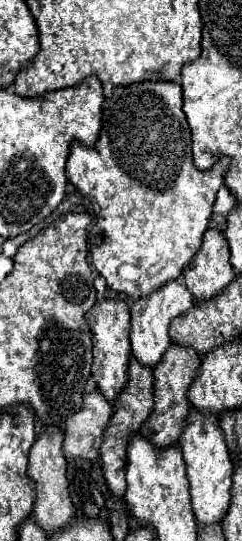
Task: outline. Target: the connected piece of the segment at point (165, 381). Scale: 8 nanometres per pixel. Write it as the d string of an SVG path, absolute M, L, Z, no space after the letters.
M171 343L169 351L165 351L163 359L153 367L153 375L155 375L155 383L153 383L153 411L147 417L147 421L141 425L139 433L145 435L147 439L153 441L153 445L157 447L169 447L173 443L177 443L181 431L183 431L183 423L185 417L189 413L189 399L187 399L187 389L193 383L193 377L199 369L201 357L195 351L185 351L185 347L177 347L175 343Z

